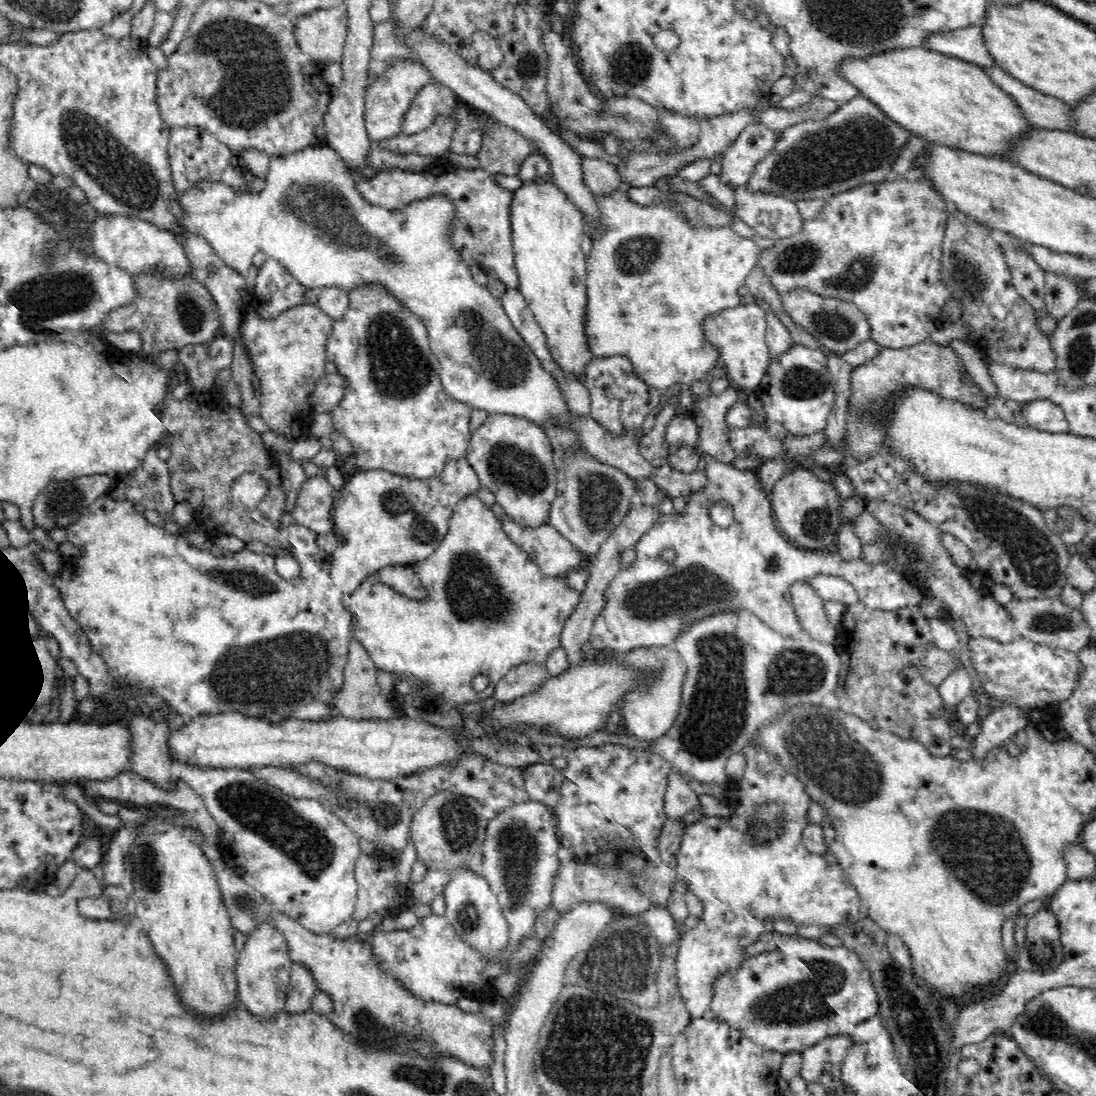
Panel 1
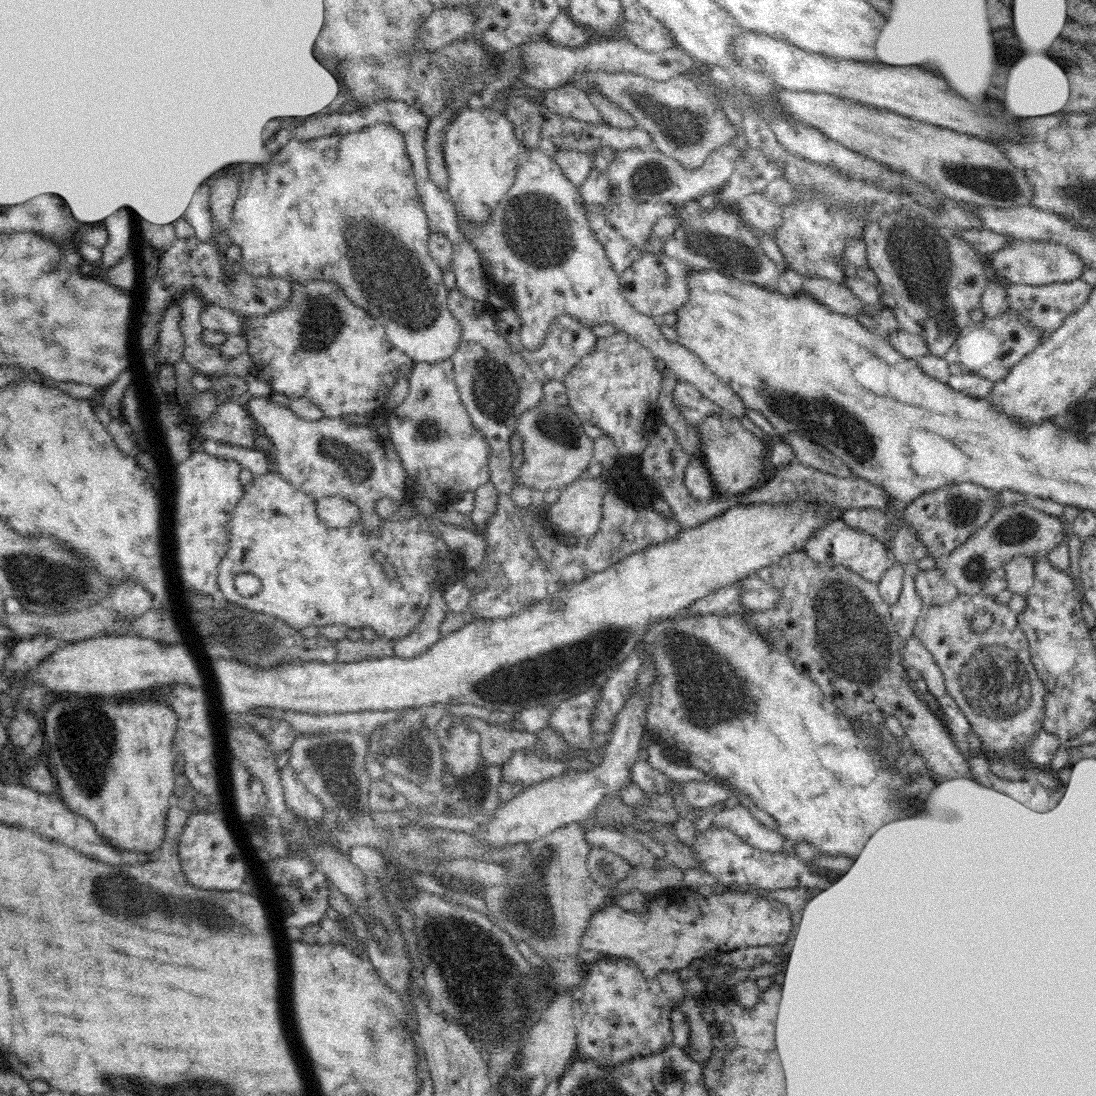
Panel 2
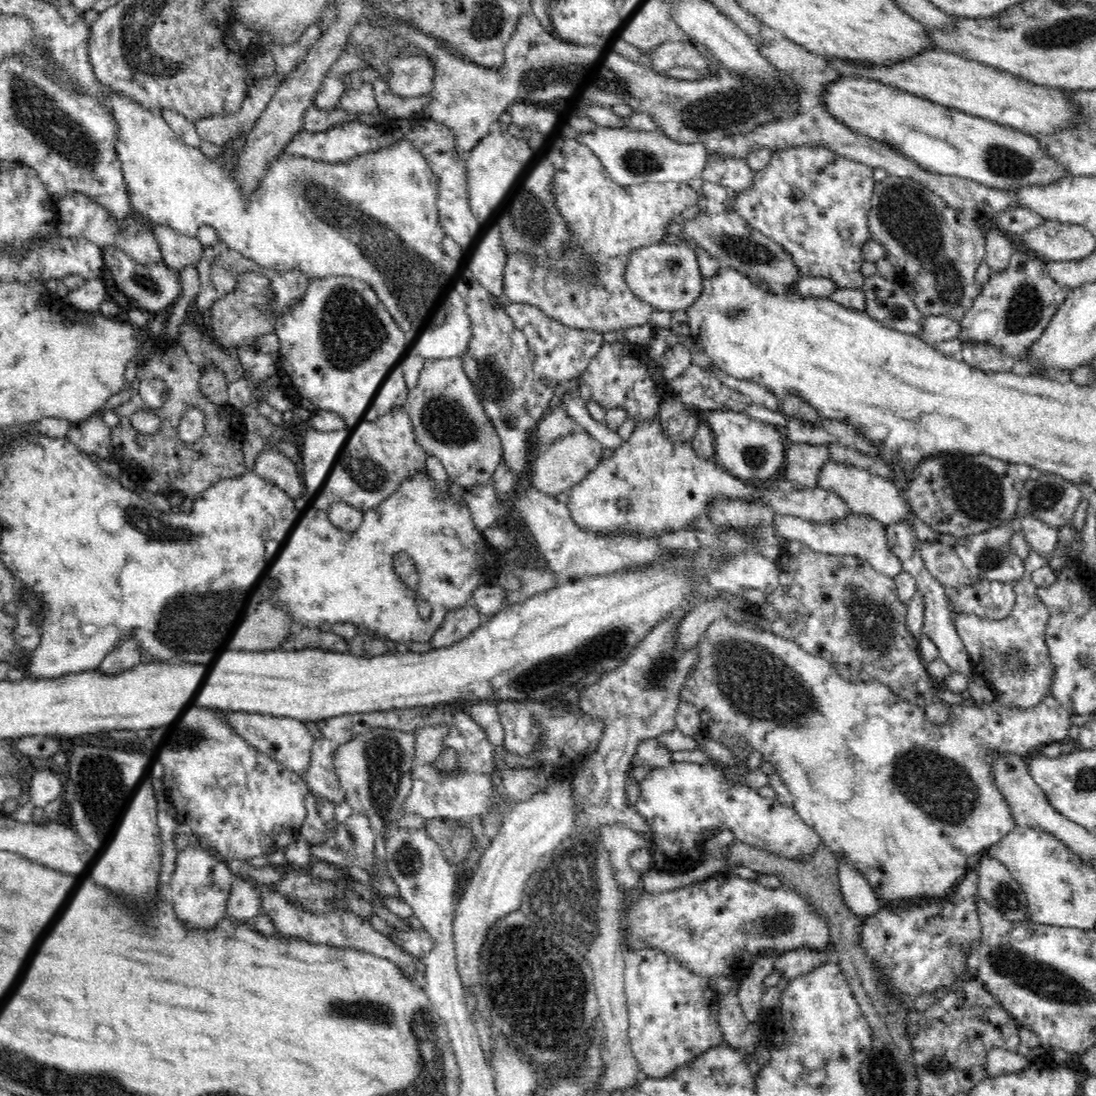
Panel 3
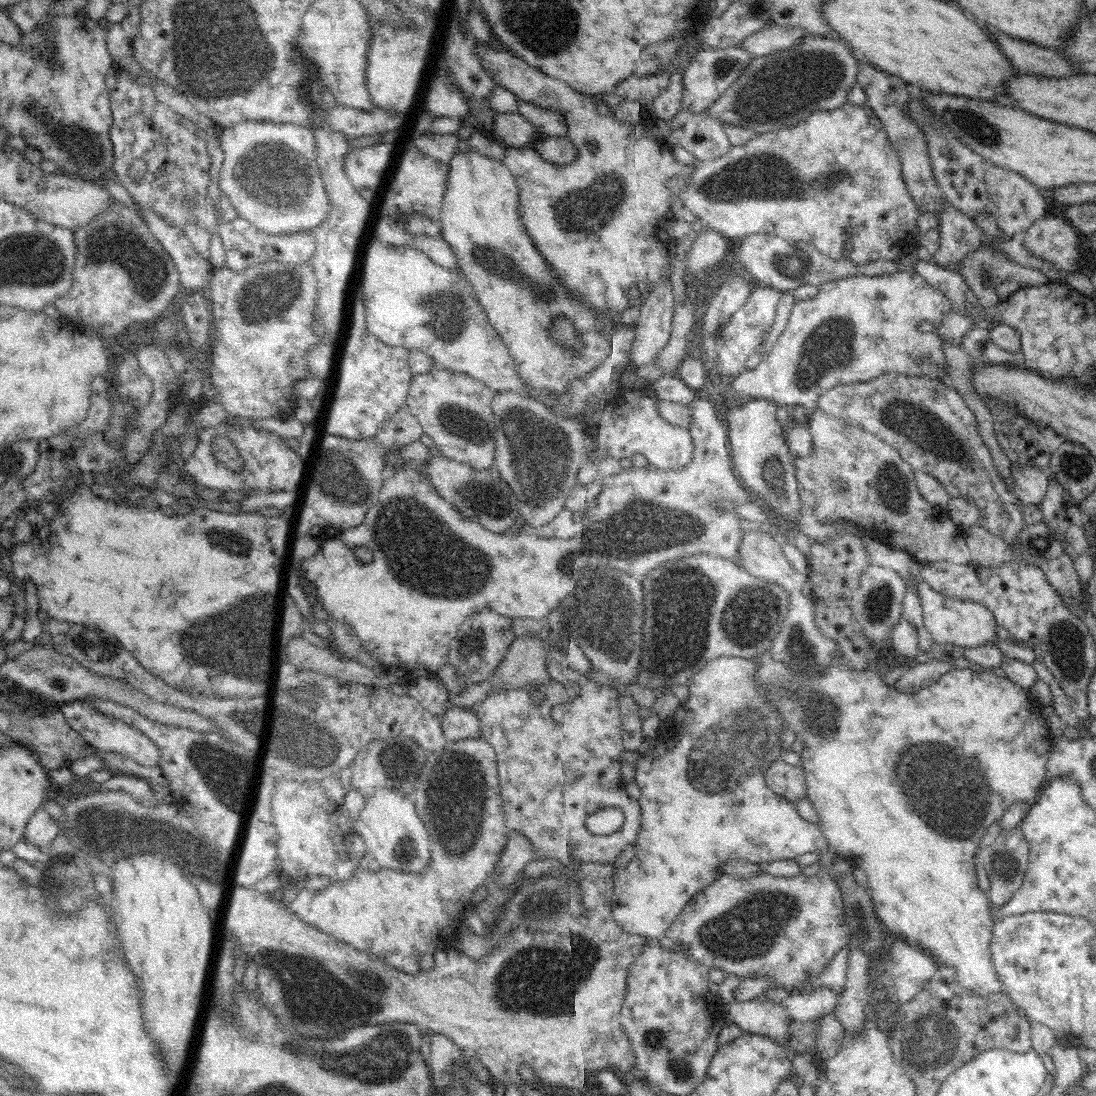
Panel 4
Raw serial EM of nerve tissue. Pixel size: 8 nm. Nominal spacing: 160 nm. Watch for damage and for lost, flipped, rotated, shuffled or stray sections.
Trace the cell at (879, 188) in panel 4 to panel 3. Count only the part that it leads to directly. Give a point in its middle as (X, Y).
(816, 206)

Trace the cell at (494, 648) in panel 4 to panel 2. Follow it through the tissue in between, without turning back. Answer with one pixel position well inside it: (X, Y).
(427, 633)

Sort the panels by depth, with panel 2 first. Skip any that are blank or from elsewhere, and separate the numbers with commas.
2, 3, 1, 4

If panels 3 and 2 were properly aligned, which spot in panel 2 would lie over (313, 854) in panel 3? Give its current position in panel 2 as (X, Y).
(269, 854)

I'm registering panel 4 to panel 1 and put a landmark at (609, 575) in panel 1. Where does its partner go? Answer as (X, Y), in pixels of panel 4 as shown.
(556, 533)

